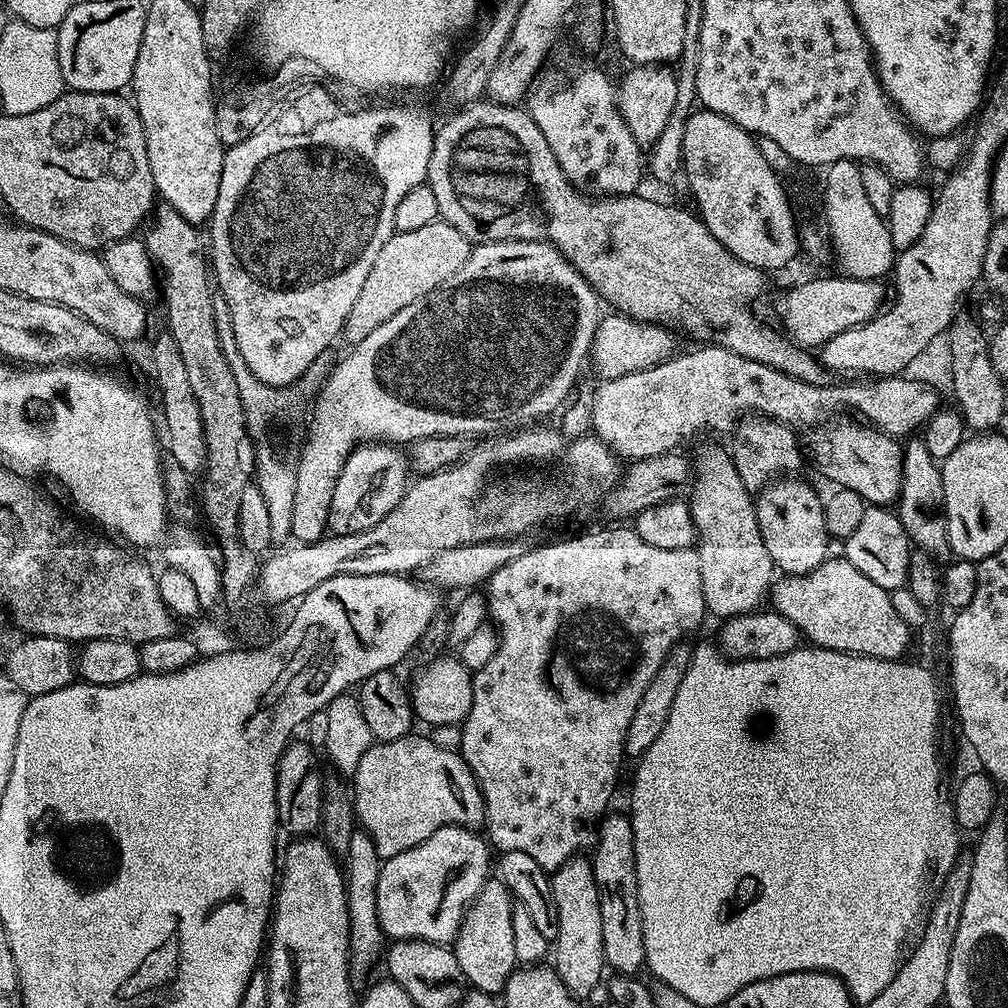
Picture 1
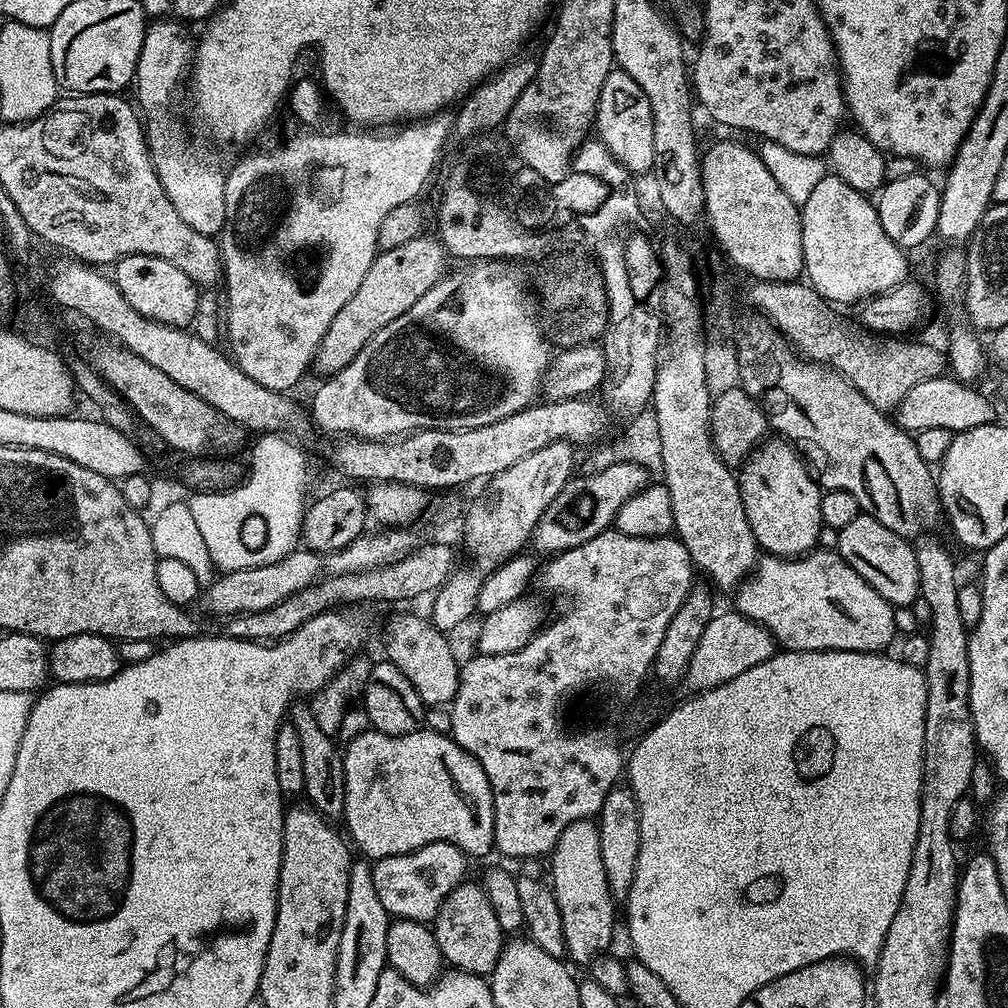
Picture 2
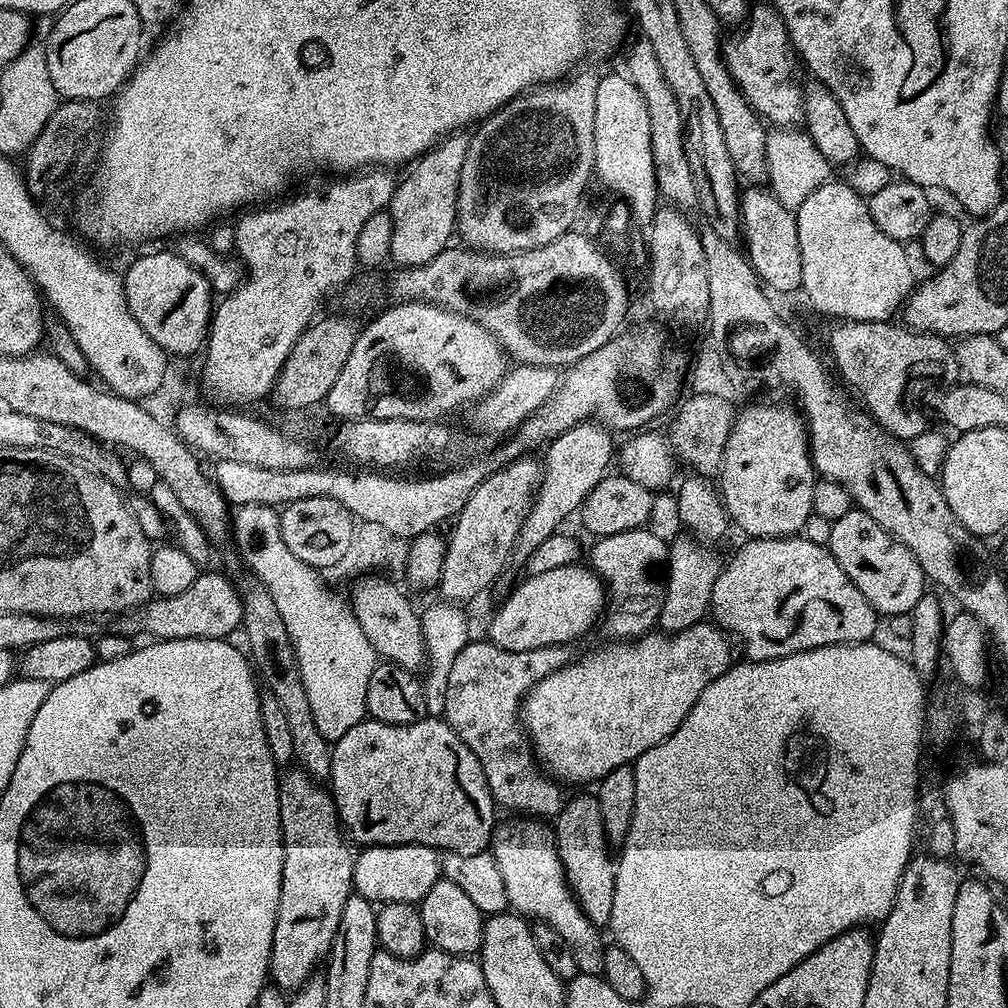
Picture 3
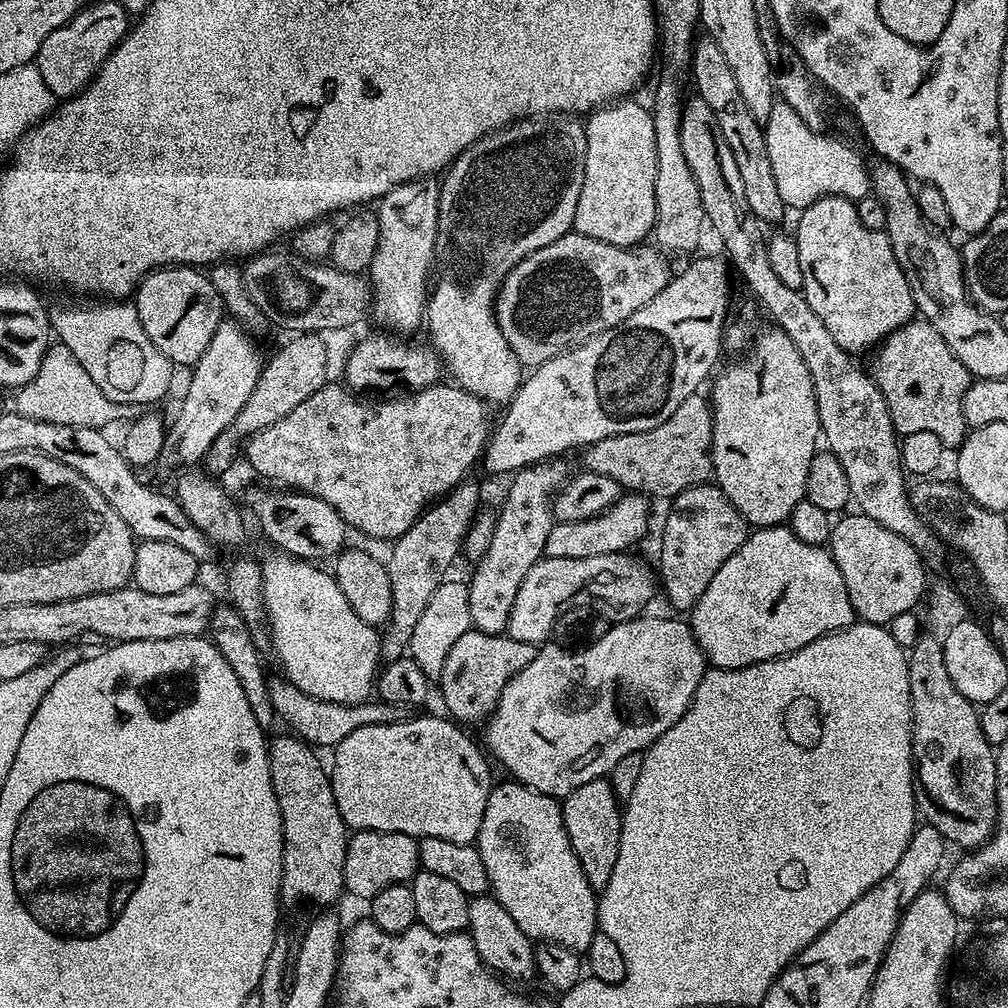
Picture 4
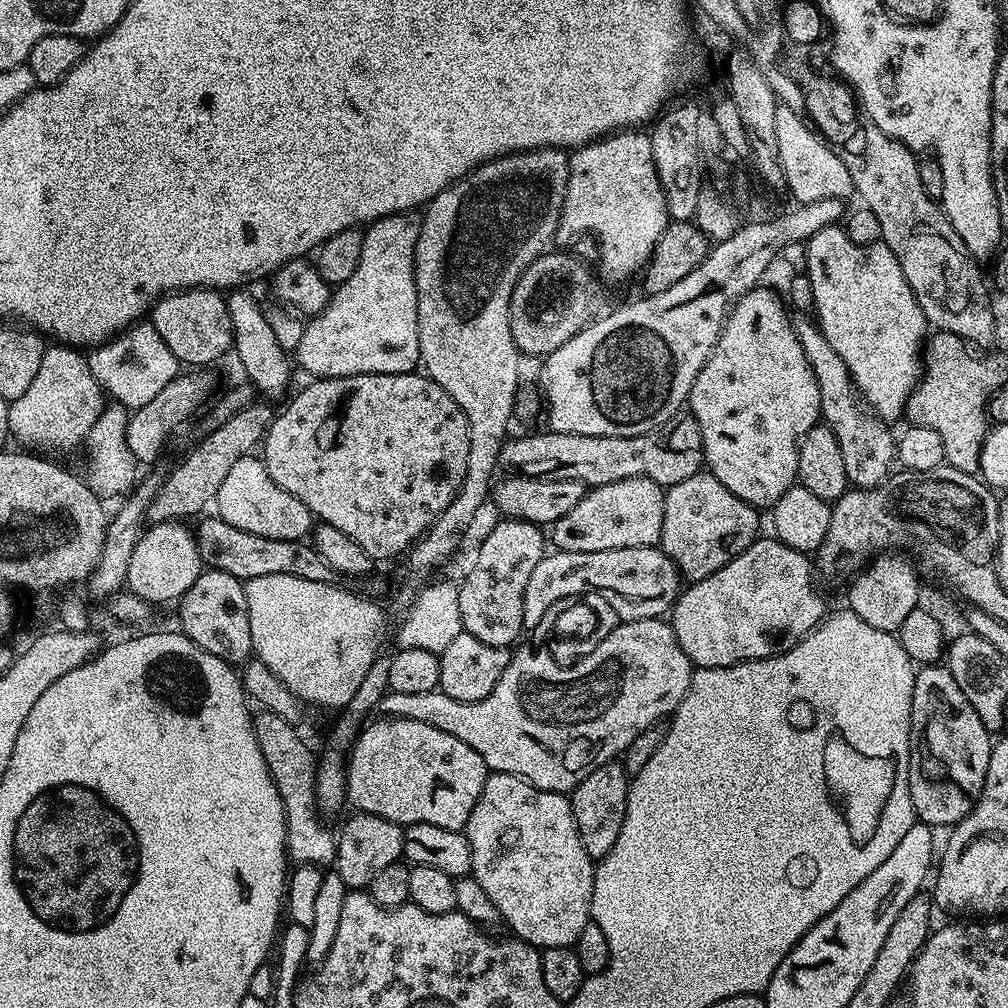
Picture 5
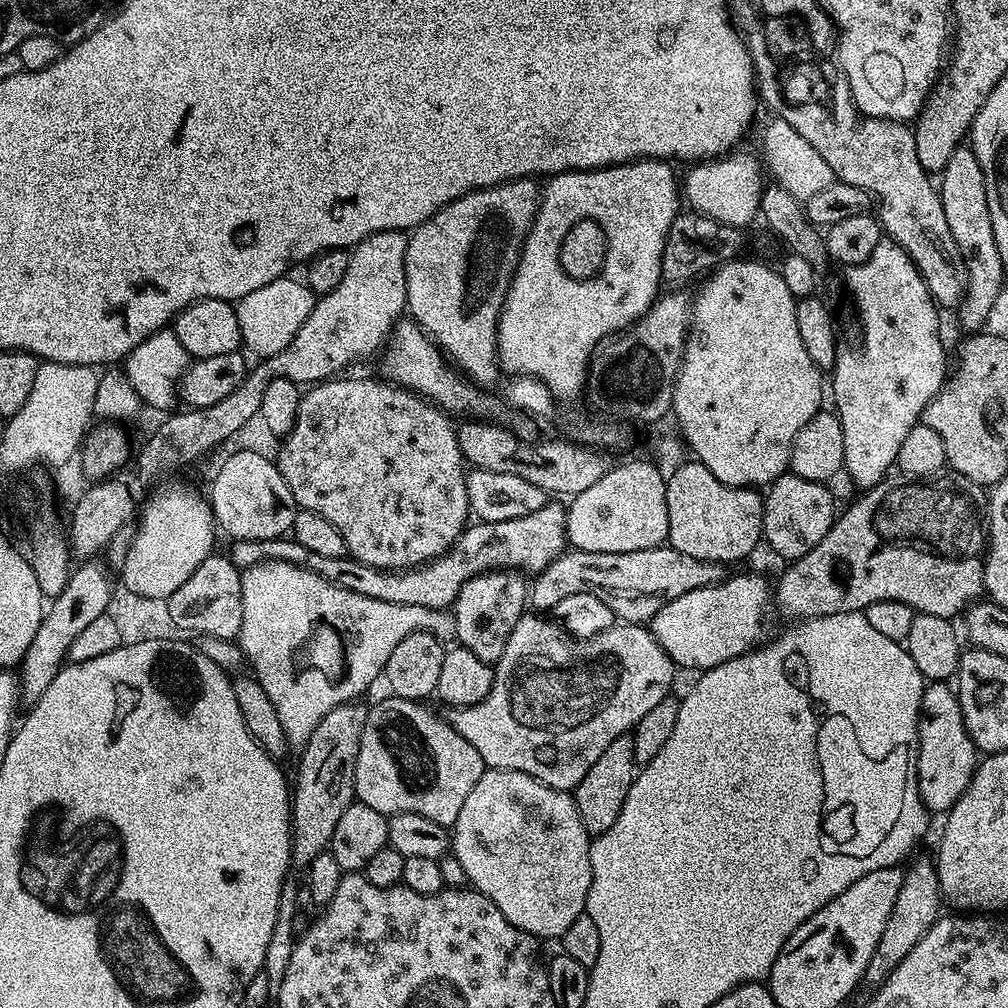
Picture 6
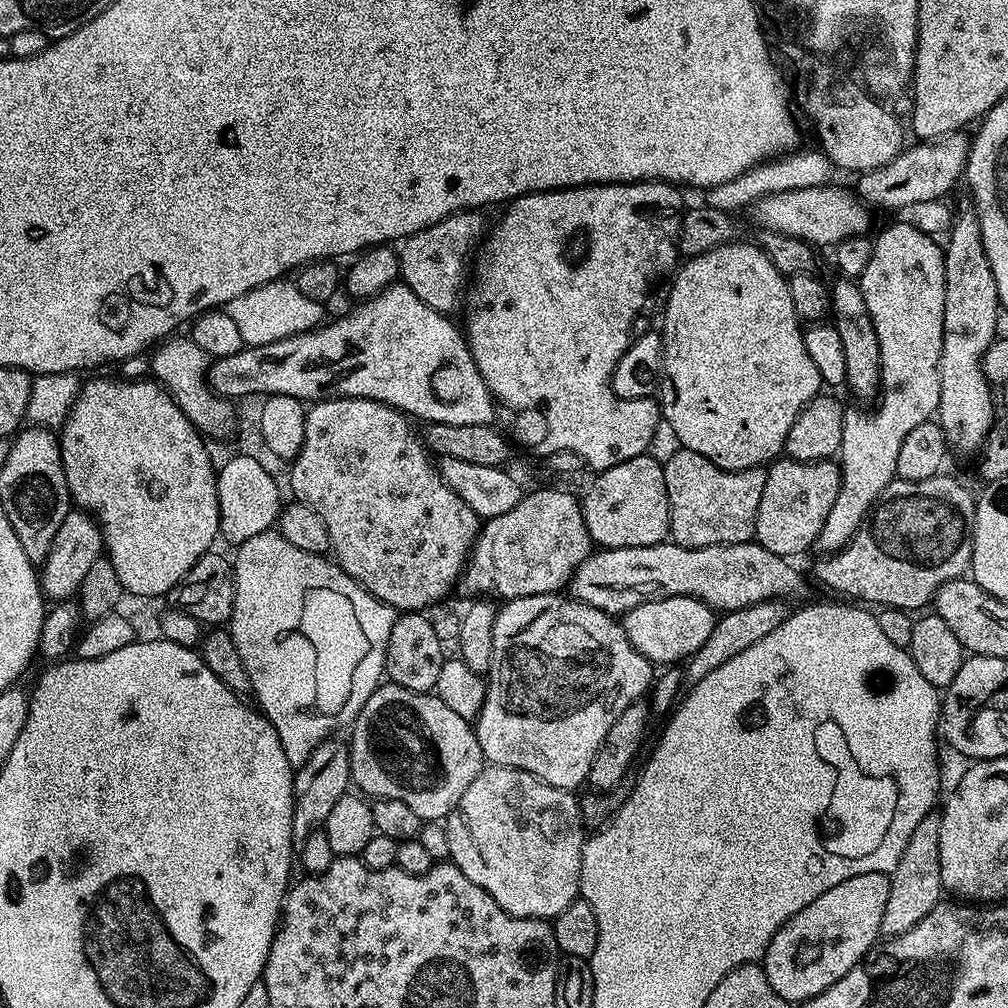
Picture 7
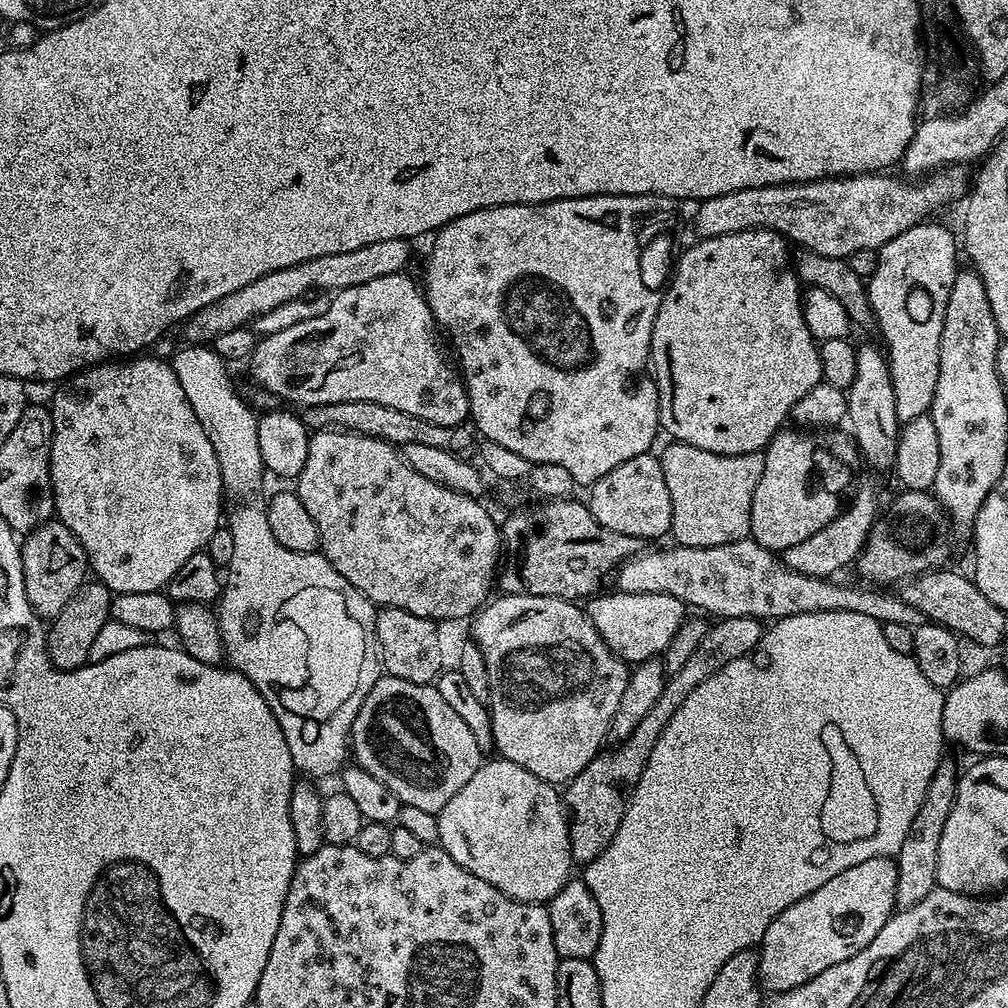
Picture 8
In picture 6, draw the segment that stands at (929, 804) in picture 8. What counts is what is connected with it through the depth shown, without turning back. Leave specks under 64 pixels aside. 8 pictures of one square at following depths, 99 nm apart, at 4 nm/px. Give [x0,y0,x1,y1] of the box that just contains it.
[863,859,942,986]

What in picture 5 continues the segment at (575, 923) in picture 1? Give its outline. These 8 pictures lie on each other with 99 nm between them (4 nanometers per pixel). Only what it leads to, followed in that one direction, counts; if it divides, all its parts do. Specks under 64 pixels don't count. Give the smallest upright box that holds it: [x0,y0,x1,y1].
[570,763,630,862]

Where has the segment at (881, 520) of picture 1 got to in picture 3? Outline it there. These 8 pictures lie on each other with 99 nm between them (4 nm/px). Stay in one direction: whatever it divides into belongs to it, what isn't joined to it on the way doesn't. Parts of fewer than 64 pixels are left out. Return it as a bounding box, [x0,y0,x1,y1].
[826,506,926,617]

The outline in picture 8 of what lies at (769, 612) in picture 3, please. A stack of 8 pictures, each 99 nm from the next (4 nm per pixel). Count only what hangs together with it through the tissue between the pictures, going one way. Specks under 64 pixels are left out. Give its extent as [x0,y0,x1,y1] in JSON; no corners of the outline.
[587,590,686,666]

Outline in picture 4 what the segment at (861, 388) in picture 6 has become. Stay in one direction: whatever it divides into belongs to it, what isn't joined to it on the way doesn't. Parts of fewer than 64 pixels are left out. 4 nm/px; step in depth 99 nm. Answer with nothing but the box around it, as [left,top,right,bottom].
[794,197,913,354]

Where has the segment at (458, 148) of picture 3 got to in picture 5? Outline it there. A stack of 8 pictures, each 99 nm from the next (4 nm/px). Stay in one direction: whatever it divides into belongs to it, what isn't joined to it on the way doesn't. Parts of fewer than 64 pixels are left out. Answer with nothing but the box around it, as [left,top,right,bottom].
[294,214,420,378]

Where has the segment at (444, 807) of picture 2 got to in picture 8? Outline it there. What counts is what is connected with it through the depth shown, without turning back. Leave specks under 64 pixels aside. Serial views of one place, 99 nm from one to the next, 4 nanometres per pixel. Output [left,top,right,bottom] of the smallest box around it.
[350,675,482,813]

